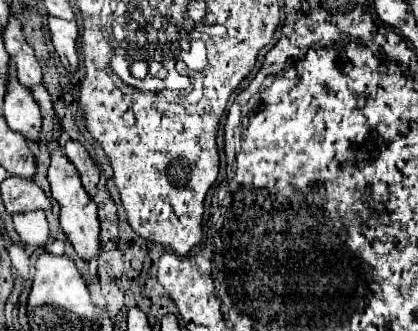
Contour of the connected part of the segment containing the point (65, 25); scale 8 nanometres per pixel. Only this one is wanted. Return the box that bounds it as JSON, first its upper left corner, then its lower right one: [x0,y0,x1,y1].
[48,18,80,72]

